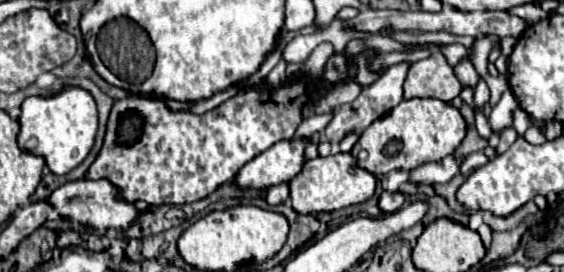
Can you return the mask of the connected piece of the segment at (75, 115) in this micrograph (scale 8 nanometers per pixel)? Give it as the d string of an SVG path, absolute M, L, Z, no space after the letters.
M66 87L54 97L28 97L22 103L18 145L44 157L48 169L54 175L66 175L78 167L90 153L98 131L98 113L92 95L80 87Z

